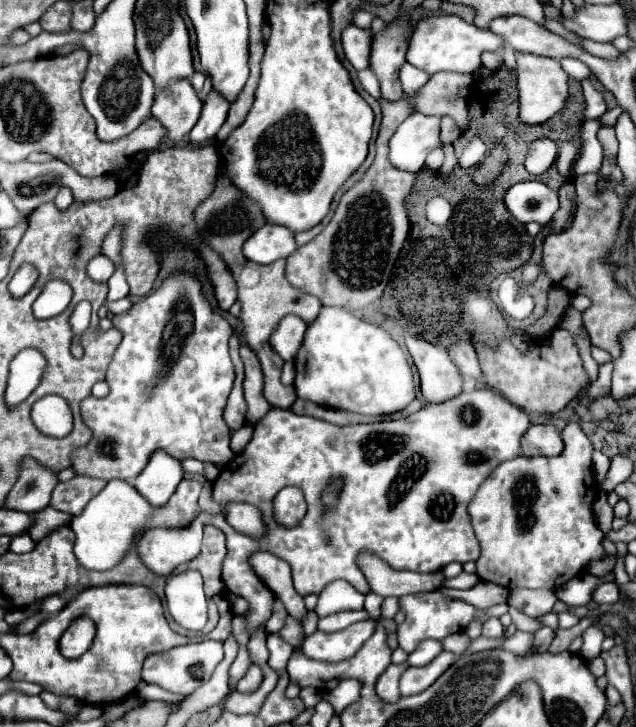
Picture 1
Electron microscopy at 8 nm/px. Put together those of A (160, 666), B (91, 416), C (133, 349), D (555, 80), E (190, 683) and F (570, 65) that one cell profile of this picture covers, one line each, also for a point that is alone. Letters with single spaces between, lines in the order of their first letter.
A E
B C
D
F

